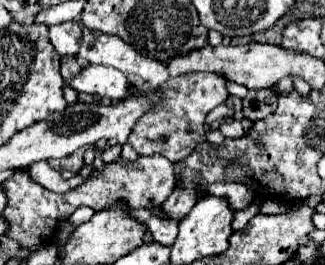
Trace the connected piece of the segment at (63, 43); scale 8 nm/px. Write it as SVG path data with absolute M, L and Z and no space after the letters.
M62 22L48 28L48 38L60 56L76 54L80 50L82 28L78 22Z

